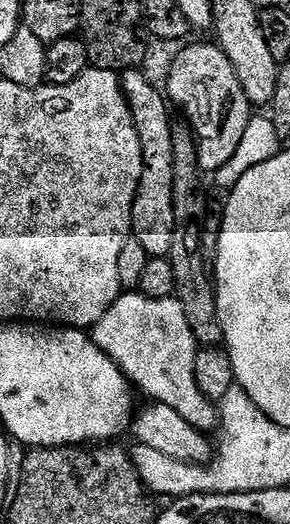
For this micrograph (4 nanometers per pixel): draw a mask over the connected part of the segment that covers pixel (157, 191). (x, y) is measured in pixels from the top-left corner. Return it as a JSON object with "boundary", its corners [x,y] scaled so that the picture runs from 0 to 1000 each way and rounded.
{"boundary":[[[472,132],[414,143],[414,168],[428,174],[455,229],[476,246],[476,269],[490,277],[490,307],[497,309],[490,338],[476,345],[476,368],[462,376],[455,393],[452,454],[469,456],[476,468],[490,468],[490,475],[503,475],[514,490],[579,490],[600,475],[600,261],[593,260],[600,225],[593,227],[590,216],[579,214],[586,197],[569,176],[555,168],[548,174],[493,143],[497,139],[493,134]]]}

